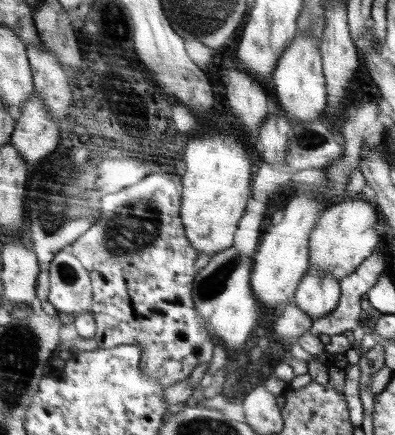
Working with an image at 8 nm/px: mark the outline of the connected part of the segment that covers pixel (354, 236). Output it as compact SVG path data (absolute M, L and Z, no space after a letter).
M345 196L337 204L330 205L318 220L313 233L310 234L310 264L312 270L325 270L340 282L358 268L379 244L379 234L375 232L377 218L375 203L363 197Z

